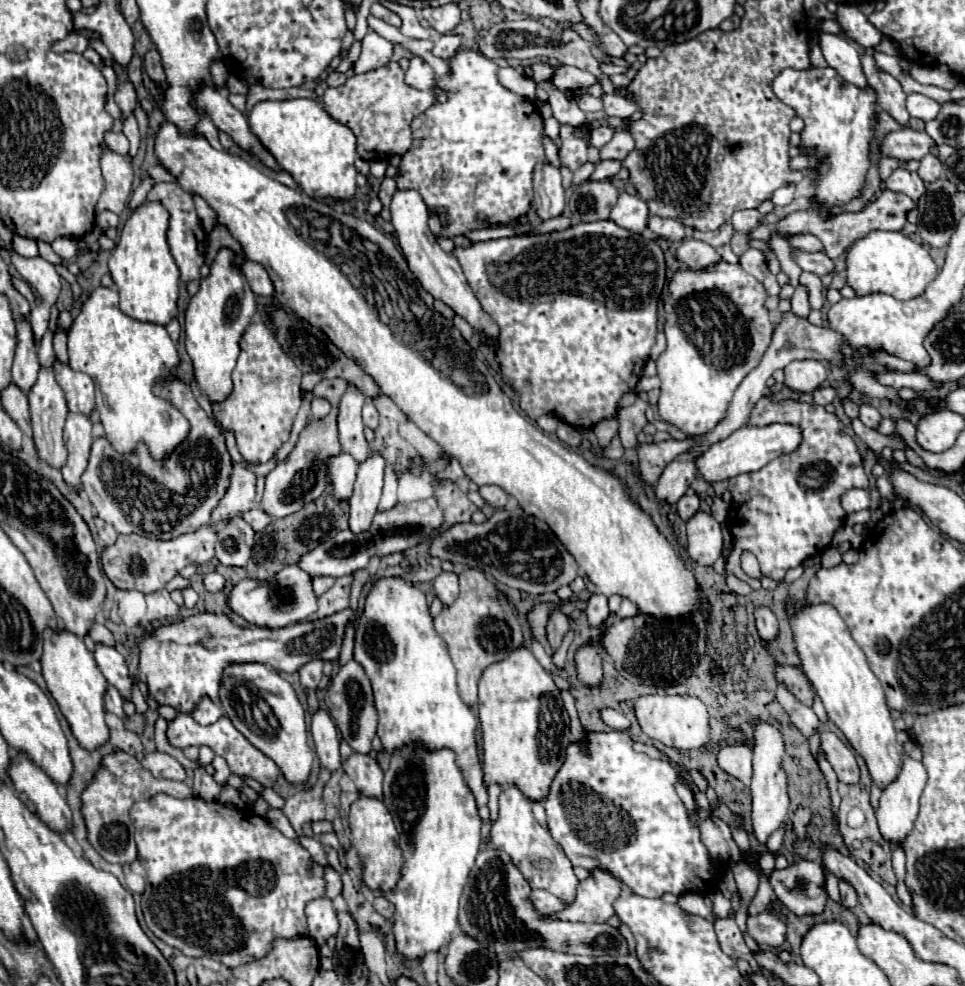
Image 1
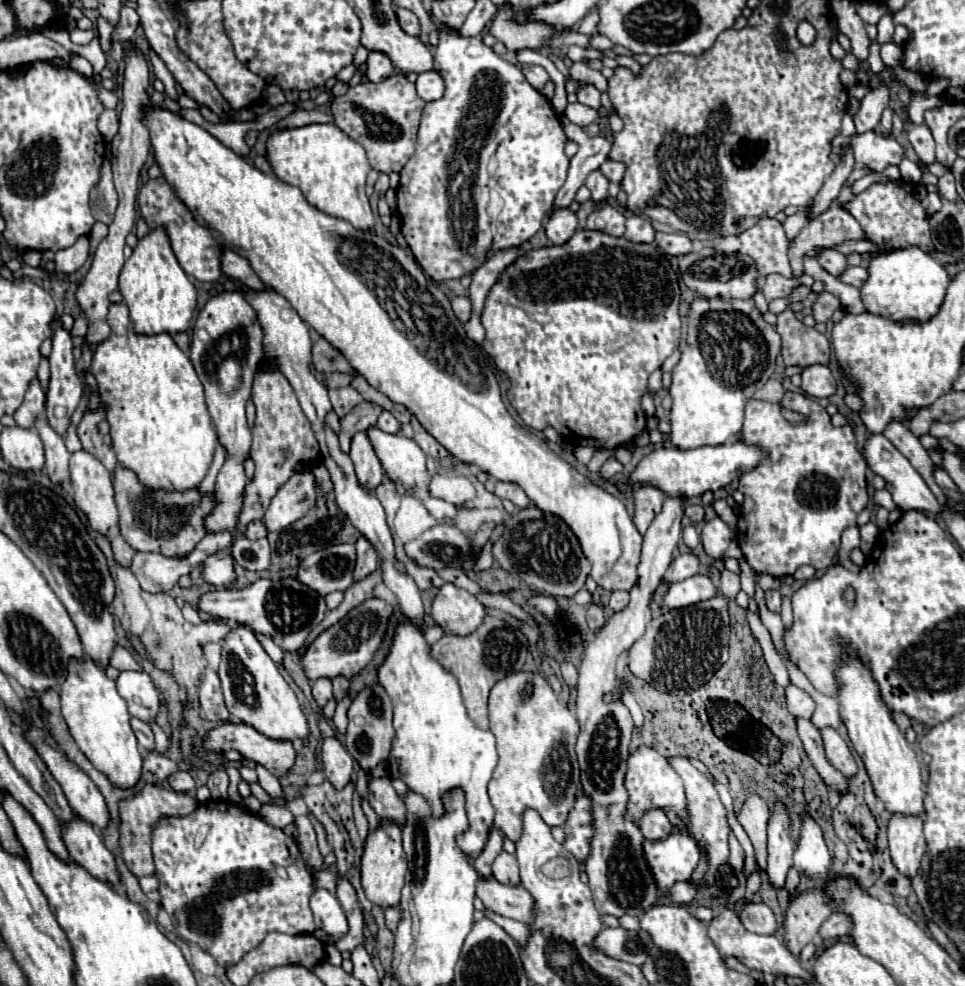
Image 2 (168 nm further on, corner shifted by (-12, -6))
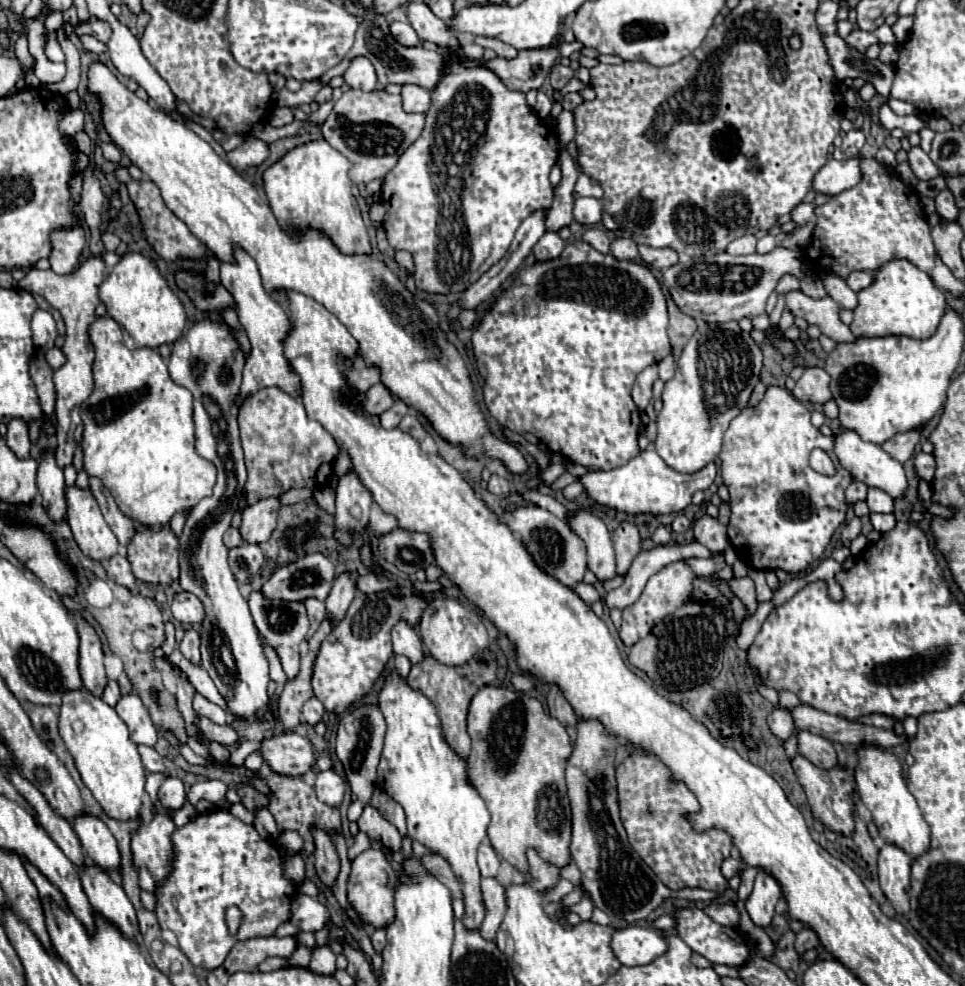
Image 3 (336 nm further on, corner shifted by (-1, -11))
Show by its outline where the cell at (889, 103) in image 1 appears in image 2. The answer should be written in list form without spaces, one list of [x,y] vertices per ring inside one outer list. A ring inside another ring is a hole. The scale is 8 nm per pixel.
[[[904,119],[904,133],[906,133],[908,141],[912,143],[916,155],[926,165],[930,165],[930,163],[936,161],[936,155],[934,155],[934,139],[932,139],[930,129],[924,123],[922,125],[916,125],[910,119]]]

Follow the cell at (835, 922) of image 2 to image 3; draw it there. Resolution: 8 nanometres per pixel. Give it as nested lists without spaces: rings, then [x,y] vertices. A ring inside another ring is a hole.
[[[803,928],[799,934],[797,934],[797,940],[795,940],[795,952],[799,954],[799,958],[803,956],[803,952],[811,950],[811,948],[819,948],[819,938],[813,930],[809,928]]]

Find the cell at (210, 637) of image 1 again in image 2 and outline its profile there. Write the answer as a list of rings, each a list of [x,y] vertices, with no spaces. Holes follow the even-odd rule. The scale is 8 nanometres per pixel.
[[[376,597],[354,607],[346,617],[342,617],[330,629],[322,631],[306,647],[304,655],[300,657],[300,667],[304,669],[304,675],[310,681],[316,681],[318,677],[330,677],[332,679],[336,675],[344,675],[346,679],[352,679],[366,663],[370,663],[376,649],[380,647],[390,615],[392,615],[392,607],[386,601],[376,599]]]

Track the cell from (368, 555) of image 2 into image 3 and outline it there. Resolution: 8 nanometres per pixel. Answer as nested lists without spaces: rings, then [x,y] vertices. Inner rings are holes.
[[[345,572],[339,578],[335,578],[335,584],[325,600],[325,610],[327,610],[325,618],[331,622],[331,626],[337,626],[345,618],[345,612],[353,602],[355,594],[357,594],[357,586],[353,576]]]

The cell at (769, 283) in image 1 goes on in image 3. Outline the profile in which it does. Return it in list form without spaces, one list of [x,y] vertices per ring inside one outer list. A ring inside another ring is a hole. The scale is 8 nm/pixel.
[[[789,292],[787,294],[787,310],[791,310],[793,316],[805,318],[807,324],[819,326],[821,334],[835,342],[855,342],[857,336],[845,326],[839,318],[839,306],[827,296],[823,300],[813,300],[805,296],[803,292]]]

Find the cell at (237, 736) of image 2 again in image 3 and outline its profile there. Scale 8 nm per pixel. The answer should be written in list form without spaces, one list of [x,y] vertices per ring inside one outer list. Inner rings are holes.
[[[283,732],[265,738],[261,752],[269,768],[285,776],[303,776],[315,766],[315,748],[311,740],[299,732]]]

